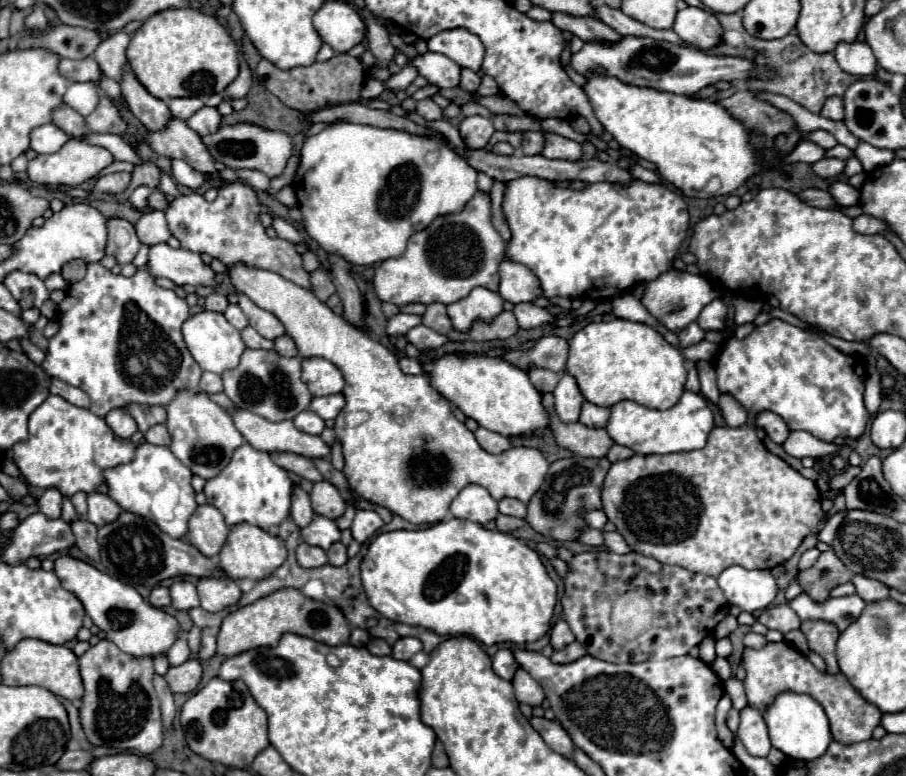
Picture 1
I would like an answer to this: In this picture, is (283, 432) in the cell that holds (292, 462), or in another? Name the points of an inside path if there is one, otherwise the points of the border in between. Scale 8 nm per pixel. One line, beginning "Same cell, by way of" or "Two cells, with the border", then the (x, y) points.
Two cells, with the border (271, 455), (276, 453), (288, 452), (291, 454), (298, 454), (299, 456), (304, 456), (305, 458), (309, 458), (309, 460), (314, 461)

